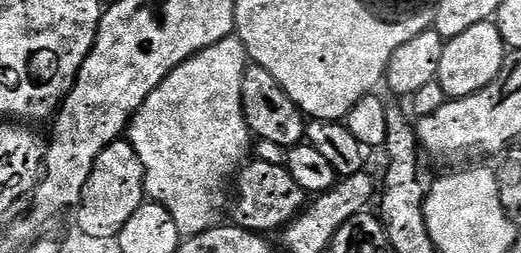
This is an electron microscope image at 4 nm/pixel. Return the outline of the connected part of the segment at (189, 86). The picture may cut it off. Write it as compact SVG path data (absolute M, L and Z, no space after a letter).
M236 35L207 46L207 50L197 52L187 62L183 62L143 102L143 106L133 115L127 129L127 139L135 146L139 162L145 171L145 190L148 199L161 204L175 218L182 237L194 236L208 228L216 228L222 219L221 211L226 211L225 179L232 177L246 163L251 133L249 123L243 114L241 91L243 74L247 67L247 53L243 42Z

